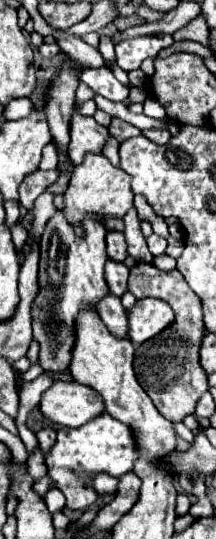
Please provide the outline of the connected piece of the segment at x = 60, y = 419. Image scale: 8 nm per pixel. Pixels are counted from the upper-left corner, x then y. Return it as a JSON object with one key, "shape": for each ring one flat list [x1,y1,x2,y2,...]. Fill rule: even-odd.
{"shape":[[59,380,43,392,39,410,47,420,59,426,77,428,99,416,105,410,105,402,101,402,101,394,97,394,97,390,85,384]]}

